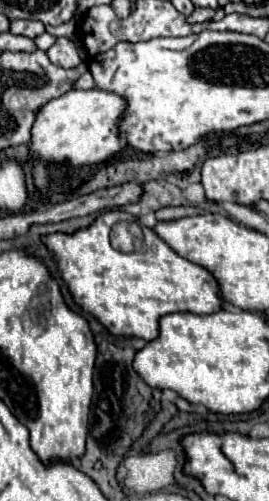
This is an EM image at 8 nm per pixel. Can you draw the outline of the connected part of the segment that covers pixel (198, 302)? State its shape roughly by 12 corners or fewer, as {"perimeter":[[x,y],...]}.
{"perimeter":[[106,212],[46,246],[74,302],[112,334],[224,306],[206,268],[142,226],[124,254]]}

